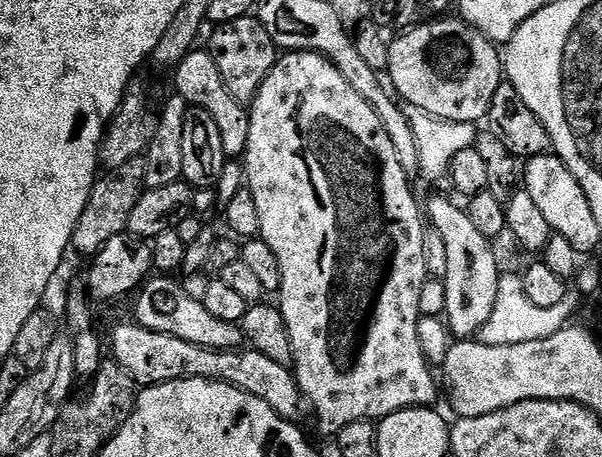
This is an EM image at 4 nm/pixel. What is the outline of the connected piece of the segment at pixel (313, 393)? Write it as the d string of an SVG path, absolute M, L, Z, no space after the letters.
M286 51L284 55L278 59L277 64L271 70L271 74L267 74L267 78L263 82L263 86L259 86L257 96L249 108L249 121L251 122L251 134L247 138L247 150L243 157L243 167L245 169L245 179L249 192L255 198L255 207L259 209L259 233L260 239L267 242L267 246L271 250L271 254L275 254L275 258L279 262L279 274L281 275L281 290L279 293L279 307L283 318L287 322L287 334L291 334L291 346L293 347L293 363L295 365L295 375L297 385L301 387L302 397L307 398L307 404L313 407L313 412L317 415L317 428L323 435L329 438L336 437L339 430L343 430L343 426L347 426L347 422L359 422L360 420L380 421L383 416L390 416L393 412L399 412L403 408L420 408L422 406L432 405L433 399L437 396L437 384L433 381L434 369L428 360L425 359L421 343L419 342L419 330L417 323L421 321L423 309L421 309L421 291L425 288L425 278L427 279L427 271L425 265L425 233L426 225L423 223L423 208L417 205L417 200L413 197L413 188L409 185L411 180L410 173L403 170L403 166L399 162L399 154L395 154L395 145L391 143L391 138L387 138L387 130L383 128L383 122L379 122L379 114L375 114L375 110L367 102L367 98L363 98L363 94L355 94L355 89L351 86L351 82L347 82L347 78L343 78L343 74L339 74L339 70L330 60L322 56L320 52L290 52Z

